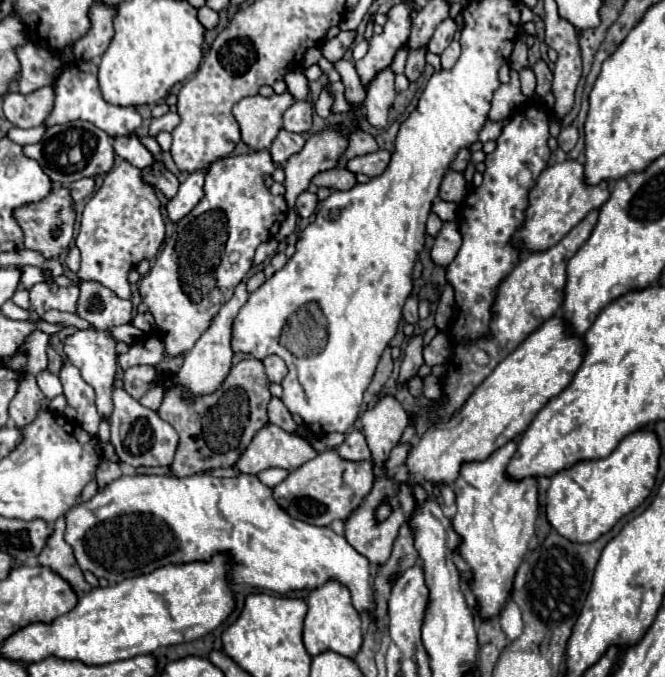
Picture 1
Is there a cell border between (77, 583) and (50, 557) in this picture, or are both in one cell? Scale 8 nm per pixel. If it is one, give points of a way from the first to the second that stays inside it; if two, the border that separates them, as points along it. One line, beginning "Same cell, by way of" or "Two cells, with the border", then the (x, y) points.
Same cell, by way of (64, 570)

